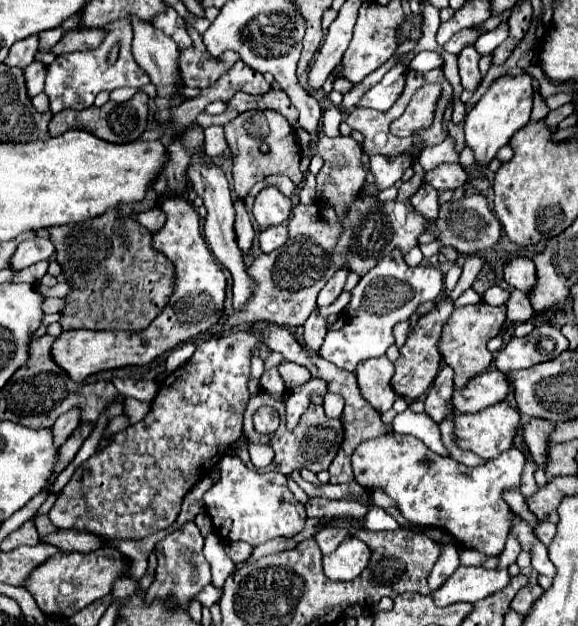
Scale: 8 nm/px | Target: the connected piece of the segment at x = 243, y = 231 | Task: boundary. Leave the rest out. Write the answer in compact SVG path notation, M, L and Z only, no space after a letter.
M235 202L235 212L237 212L237 218L235 218L235 232L237 232L237 242L239 242L239 248L243 254L247 254L253 246L253 238L255 238L255 232L253 232L253 226L251 226L251 218L247 214L247 208L243 202Z

